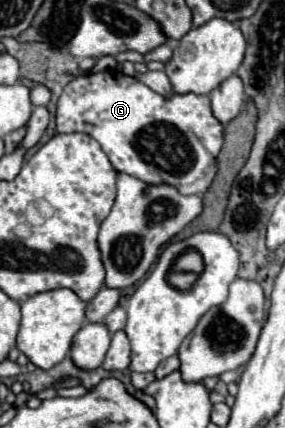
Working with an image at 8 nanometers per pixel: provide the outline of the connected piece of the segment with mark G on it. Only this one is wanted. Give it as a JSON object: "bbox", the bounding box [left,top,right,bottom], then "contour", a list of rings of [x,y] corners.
{"bbox":[56,71,222,195],"contour":[[[118,71],[82,73],[76,79],[72,79],[64,87],[64,91],[62,91],[60,99],[58,99],[58,123],[56,123],[56,129],[58,129],[58,133],[76,133],[76,131],[88,133],[90,137],[94,137],[100,143],[100,147],[108,155],[108,159],[110,159],[110,163],[112,163],[112,167],[114,167],[116,173],[126,173],[126,175],[136,177],[136,179],[140,179],[140,181],[144,181],[148,185],[162,185],[162,183],[166,183],[166,185],[176,187],[182,195],[202,195],[210,187],[210,183],[214,179],[214,173],[216,173],[216,157],[218,157],[218,153],[222,149],[222,125],[214,119],[214,115],[210,111],[210,99],[208,99],[208,95],[174,95],[170,101],[164,101],[162,95],[150,91],[136,77],[128,77],[128,75],[122,75]]]}

